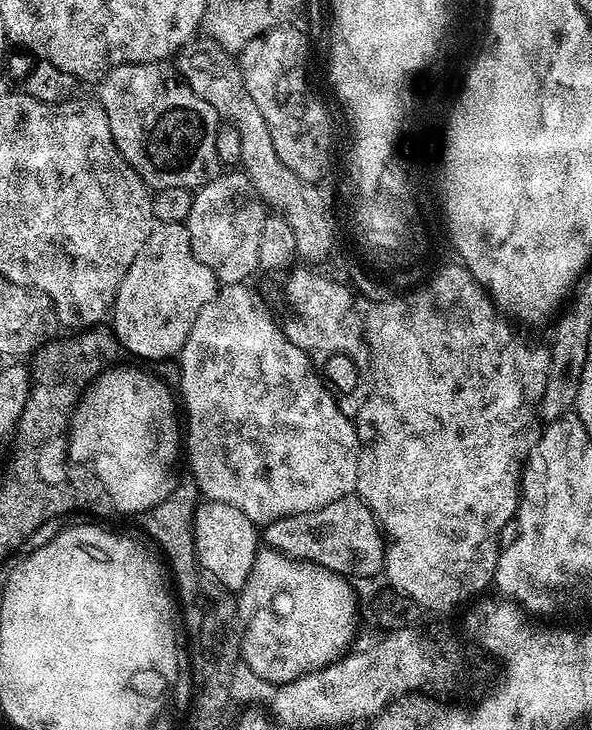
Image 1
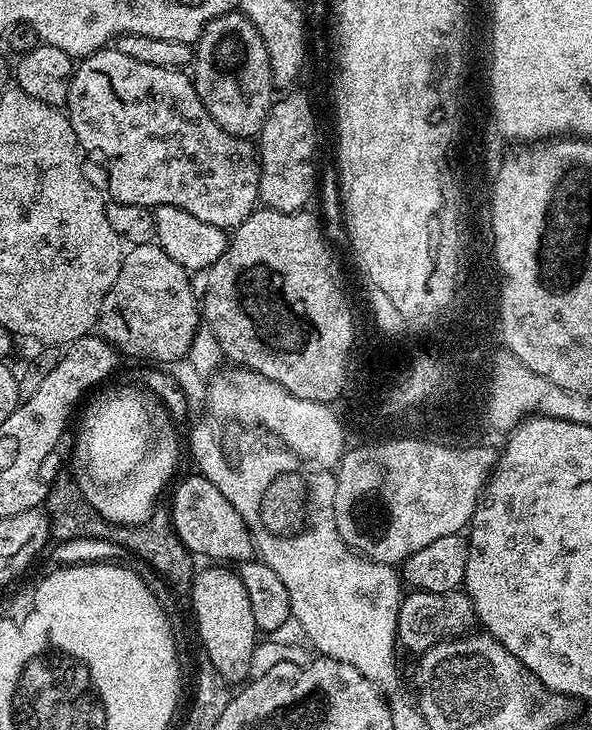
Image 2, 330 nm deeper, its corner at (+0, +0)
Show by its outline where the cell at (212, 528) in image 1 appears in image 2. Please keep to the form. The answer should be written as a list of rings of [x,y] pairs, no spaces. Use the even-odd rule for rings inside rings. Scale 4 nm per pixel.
[[[208,566],[195,573],[190,601],[192,600],[192,612],[196,615],[196,632],[200,635],[200,644],[208,655],[211,671],[221,681],[239,685],[249,679],[248,667],[250,666],[252,651],[258,643],[258,629],[254,622],[254,610],[250,610],[250,598],[246,598],[246,586],[240,581],[239,575],[232,572],[228,566]]]

